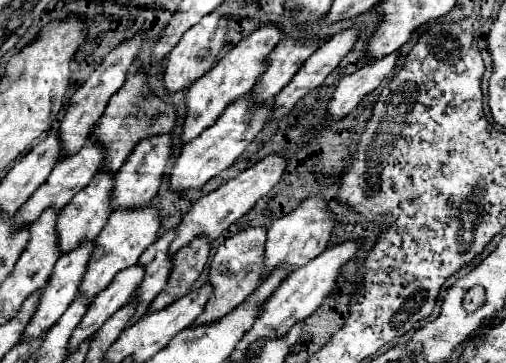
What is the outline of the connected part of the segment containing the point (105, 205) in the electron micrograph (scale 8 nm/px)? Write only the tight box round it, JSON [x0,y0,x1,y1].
[57,173,113,253]

